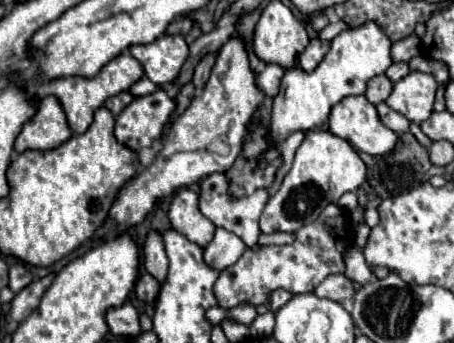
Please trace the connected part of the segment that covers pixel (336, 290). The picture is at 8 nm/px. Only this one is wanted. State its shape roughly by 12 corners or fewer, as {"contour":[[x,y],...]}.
{"contour":[[330,275],[314,295],[342,303],[354,295],[346,275]]}

